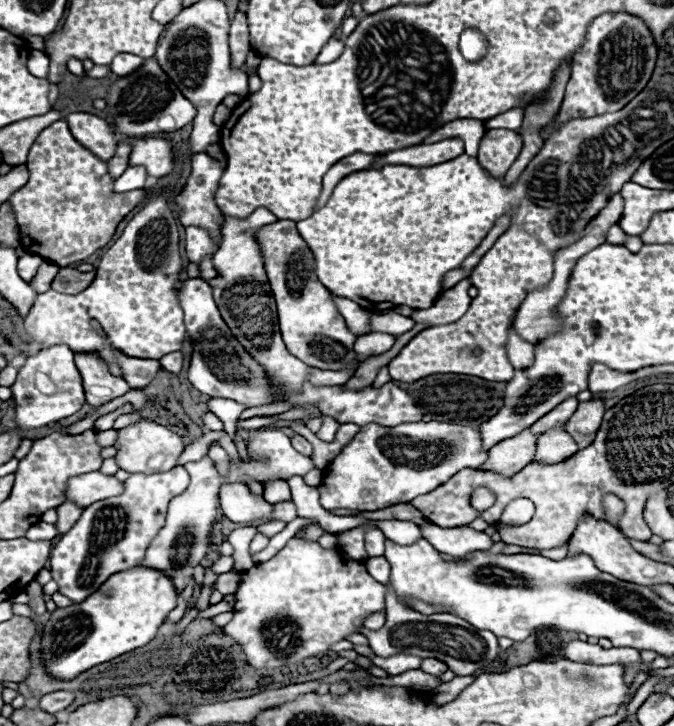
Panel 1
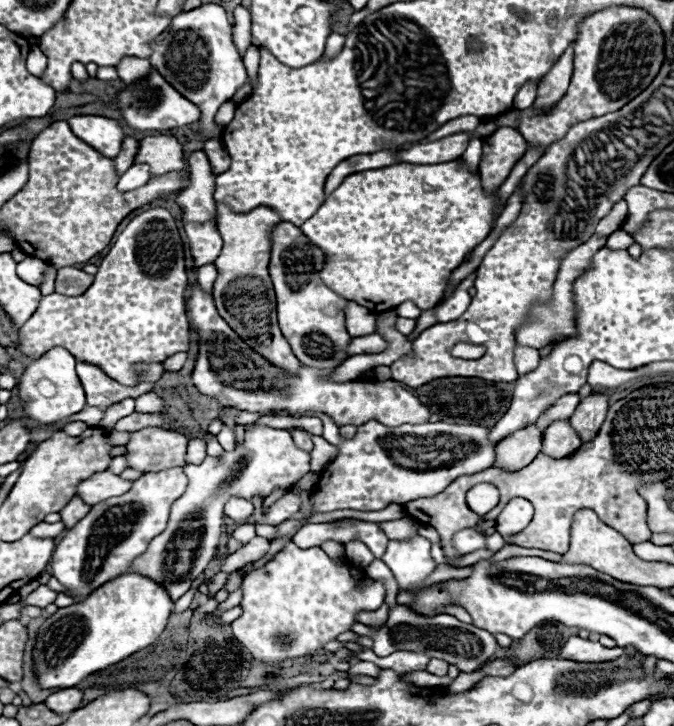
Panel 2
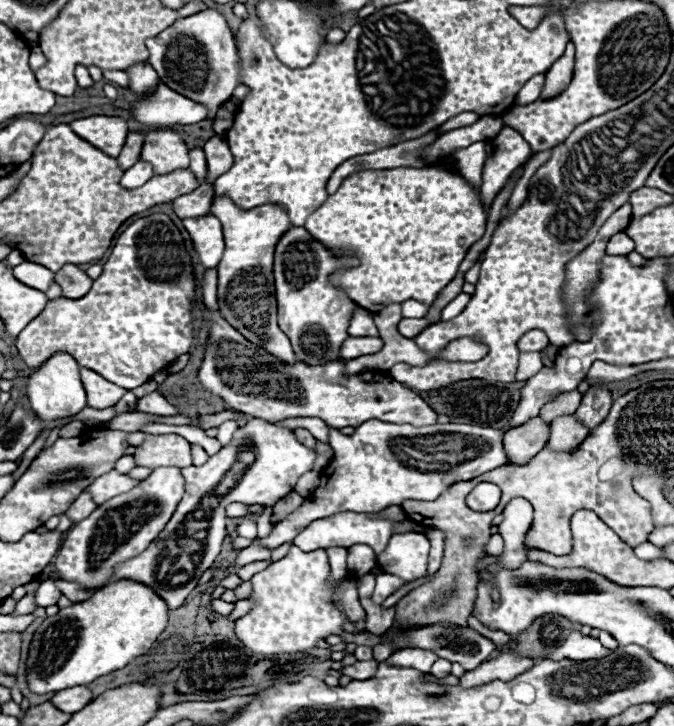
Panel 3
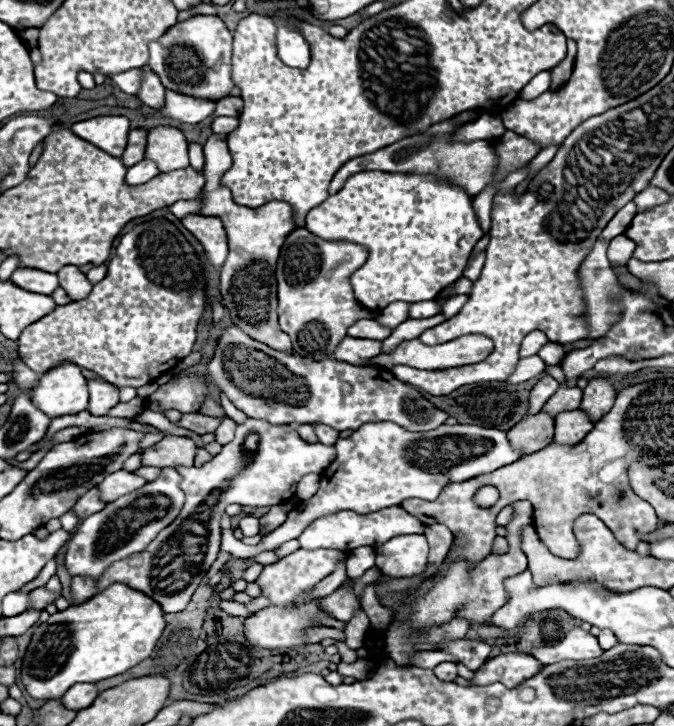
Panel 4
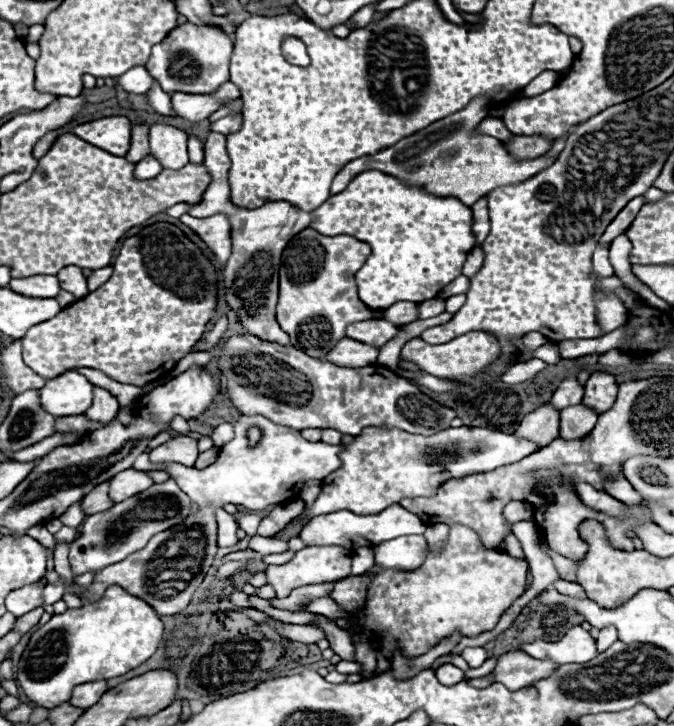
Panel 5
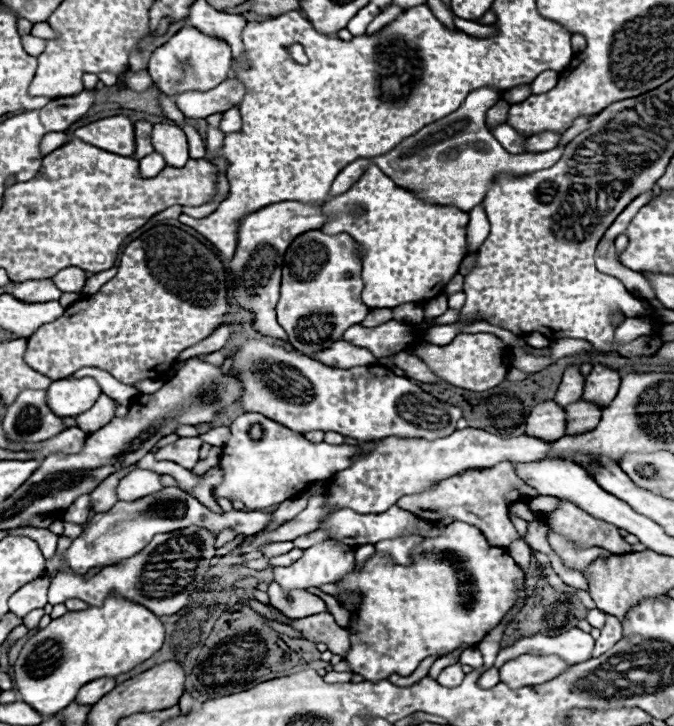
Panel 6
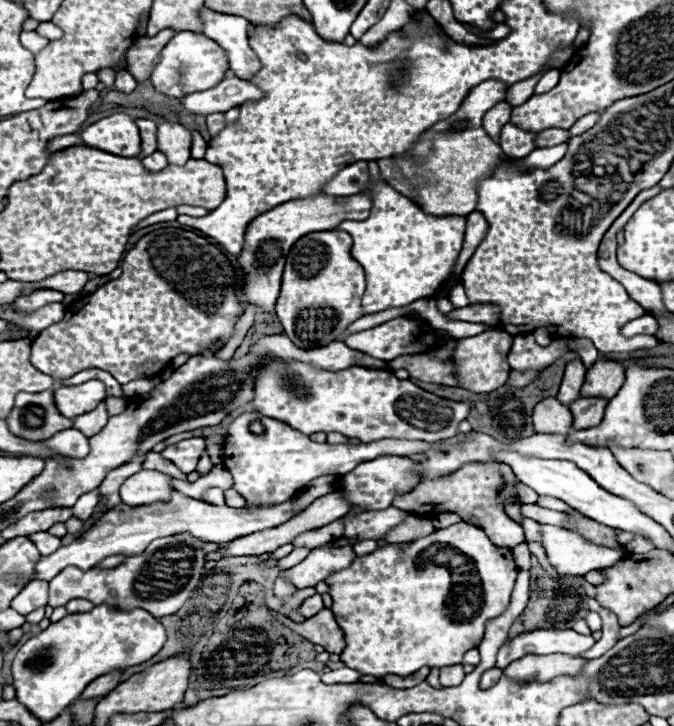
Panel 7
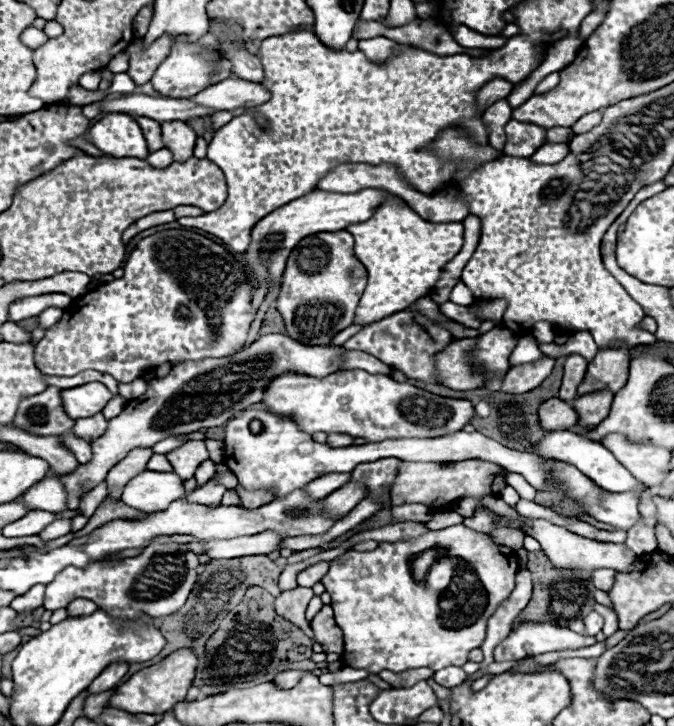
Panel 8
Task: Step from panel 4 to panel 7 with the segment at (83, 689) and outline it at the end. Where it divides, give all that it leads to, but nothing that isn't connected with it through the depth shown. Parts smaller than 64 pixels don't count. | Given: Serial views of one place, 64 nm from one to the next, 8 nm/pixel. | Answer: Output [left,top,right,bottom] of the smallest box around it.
[80,672,122,700]

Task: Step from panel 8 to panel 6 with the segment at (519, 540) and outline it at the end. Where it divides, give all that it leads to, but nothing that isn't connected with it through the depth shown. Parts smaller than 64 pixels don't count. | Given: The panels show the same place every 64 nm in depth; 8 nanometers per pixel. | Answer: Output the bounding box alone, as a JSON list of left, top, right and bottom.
[396,464,530,547]

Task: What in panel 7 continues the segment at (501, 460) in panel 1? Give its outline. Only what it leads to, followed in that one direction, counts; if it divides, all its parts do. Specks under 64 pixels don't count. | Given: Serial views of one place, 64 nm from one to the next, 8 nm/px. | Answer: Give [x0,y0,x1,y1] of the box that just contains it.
[532,398,572,434]

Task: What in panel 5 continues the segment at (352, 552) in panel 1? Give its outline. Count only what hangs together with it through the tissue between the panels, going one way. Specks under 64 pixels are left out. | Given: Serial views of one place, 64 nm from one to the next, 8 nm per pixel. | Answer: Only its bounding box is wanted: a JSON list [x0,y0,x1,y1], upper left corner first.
[350,546,374,576]

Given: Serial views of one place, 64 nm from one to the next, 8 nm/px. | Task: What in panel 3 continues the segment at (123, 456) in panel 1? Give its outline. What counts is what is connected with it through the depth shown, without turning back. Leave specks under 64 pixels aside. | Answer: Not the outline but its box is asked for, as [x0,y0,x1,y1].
[134,434,190,468]

